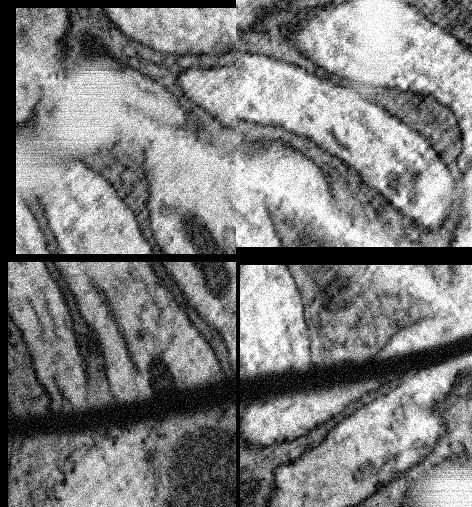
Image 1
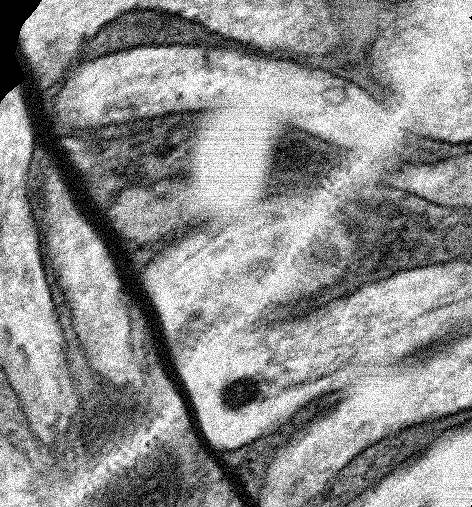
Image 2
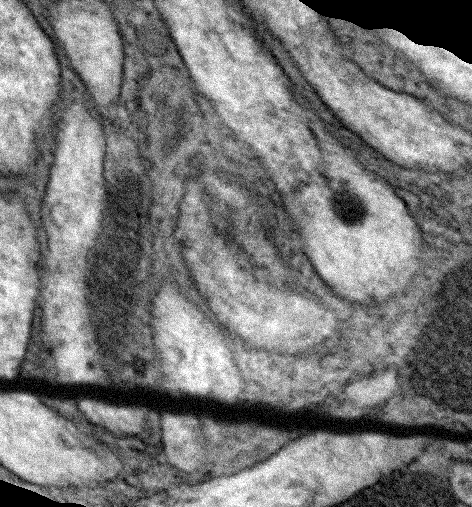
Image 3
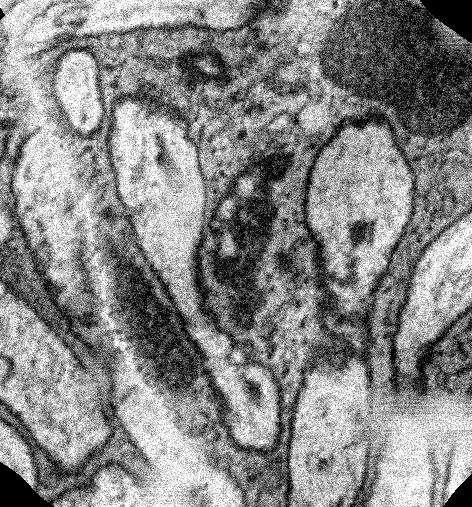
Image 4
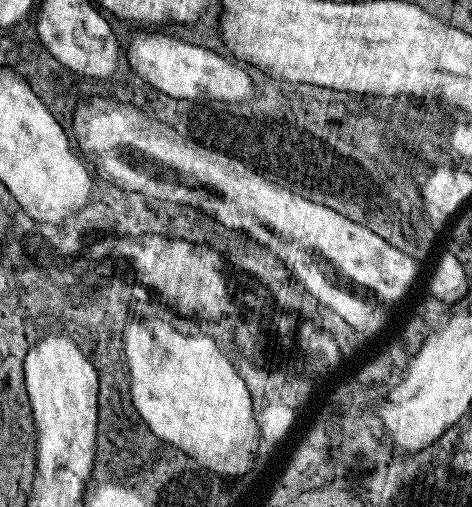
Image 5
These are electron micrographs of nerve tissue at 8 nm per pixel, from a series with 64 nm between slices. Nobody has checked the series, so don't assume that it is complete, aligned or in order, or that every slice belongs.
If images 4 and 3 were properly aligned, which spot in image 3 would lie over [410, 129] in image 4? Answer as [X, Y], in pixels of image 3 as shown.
[445, 278]

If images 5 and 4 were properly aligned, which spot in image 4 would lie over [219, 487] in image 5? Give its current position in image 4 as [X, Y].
[401, 101]

